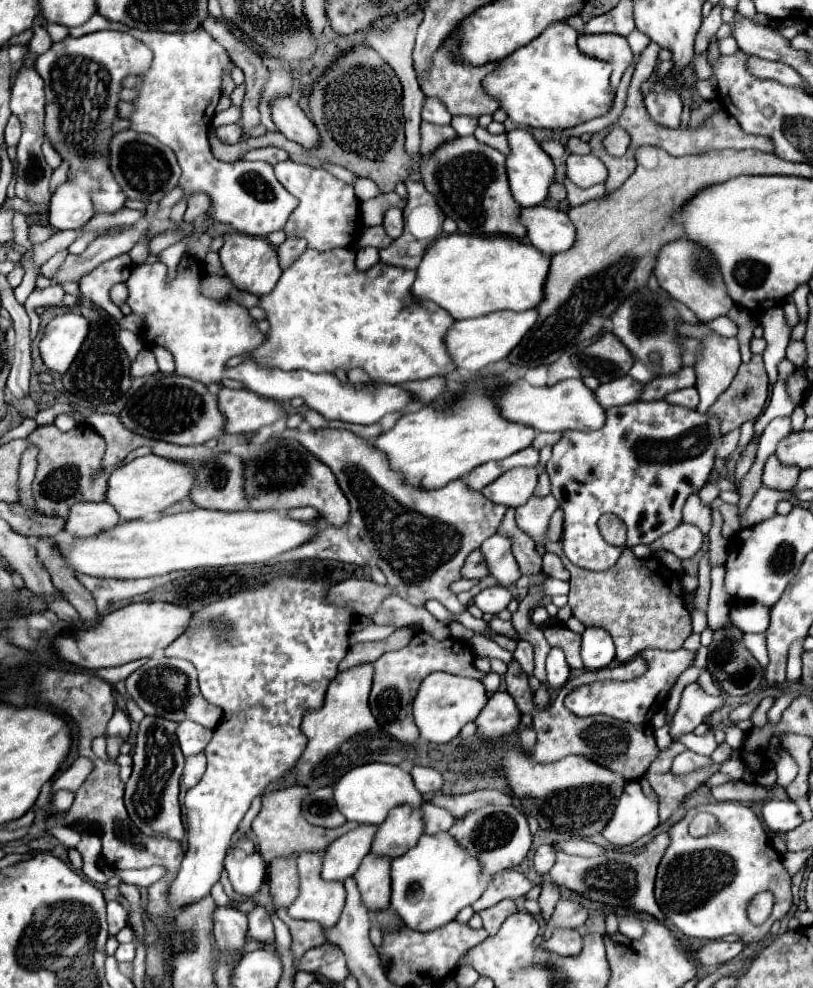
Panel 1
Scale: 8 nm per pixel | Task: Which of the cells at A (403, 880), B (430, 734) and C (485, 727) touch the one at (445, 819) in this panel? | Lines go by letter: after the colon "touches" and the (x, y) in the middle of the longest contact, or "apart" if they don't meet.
A: touches (435, 834)
B: apart
C: apart

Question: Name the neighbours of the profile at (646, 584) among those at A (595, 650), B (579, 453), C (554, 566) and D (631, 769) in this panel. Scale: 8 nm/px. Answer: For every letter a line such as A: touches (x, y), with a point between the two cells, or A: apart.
A: touches (610, 636)
B: touches (588, 568)
C: touches (561, 561)
D: touches (627, 660)

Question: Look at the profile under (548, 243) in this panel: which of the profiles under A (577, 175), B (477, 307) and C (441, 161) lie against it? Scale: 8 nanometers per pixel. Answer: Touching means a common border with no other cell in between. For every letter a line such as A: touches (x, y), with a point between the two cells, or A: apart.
A: apart
B: touches (538, 249)
C: touches (519, 222)

